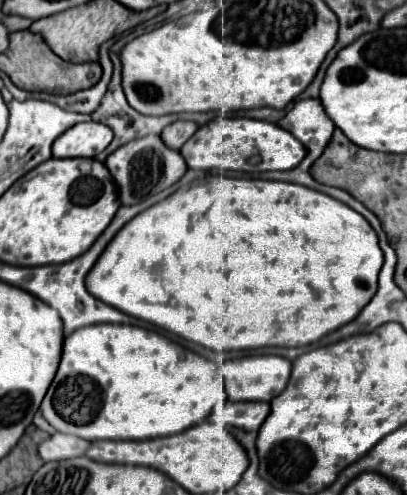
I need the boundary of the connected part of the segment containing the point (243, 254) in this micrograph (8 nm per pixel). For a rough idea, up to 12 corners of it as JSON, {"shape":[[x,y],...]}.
{"shape":[[196,179],[86,275],[212,351],[300,347],[374,297],[346,203]]}

